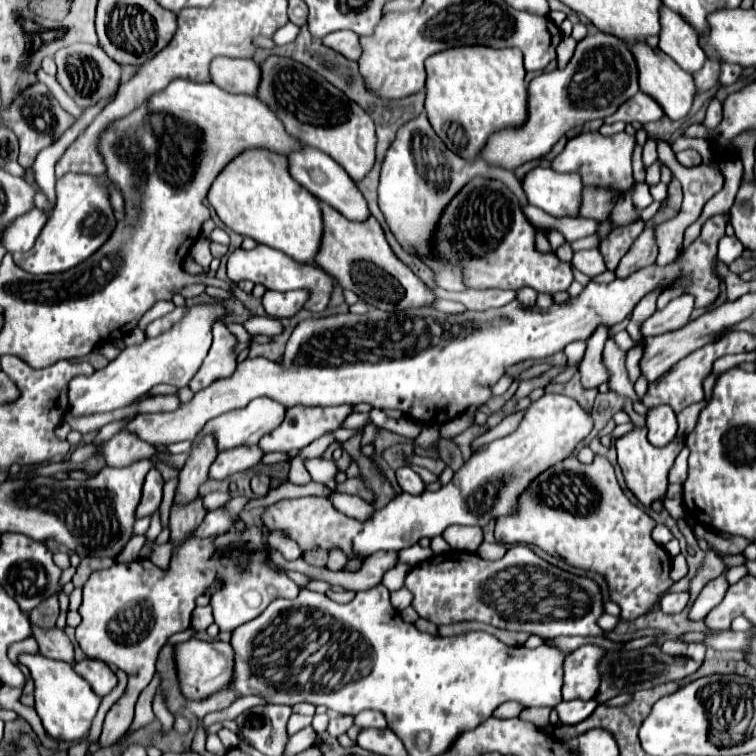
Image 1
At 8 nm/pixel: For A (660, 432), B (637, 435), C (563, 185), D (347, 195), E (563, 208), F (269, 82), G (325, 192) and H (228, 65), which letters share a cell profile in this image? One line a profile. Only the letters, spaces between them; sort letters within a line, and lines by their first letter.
A
B
C E
D G
F
H

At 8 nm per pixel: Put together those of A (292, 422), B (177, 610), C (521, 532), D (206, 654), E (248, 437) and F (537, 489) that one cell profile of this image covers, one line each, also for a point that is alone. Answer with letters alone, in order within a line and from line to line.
A
B
C F
D
E

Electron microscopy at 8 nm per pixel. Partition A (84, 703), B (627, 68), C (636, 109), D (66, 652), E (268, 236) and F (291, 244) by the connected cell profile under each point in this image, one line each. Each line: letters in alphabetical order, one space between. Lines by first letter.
A
B
C
D
E F

